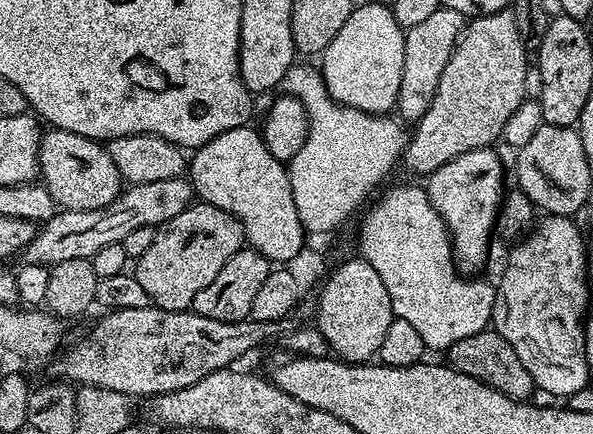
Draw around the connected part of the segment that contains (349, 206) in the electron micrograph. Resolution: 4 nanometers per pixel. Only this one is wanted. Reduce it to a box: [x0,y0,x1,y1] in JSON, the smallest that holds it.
[281,62,408,233]

